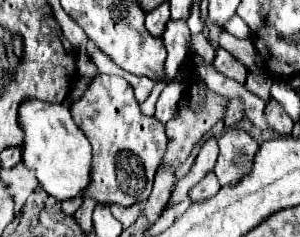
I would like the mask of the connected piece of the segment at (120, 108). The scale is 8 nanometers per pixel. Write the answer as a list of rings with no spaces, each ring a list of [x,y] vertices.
[[[96,75],[90,85],[86,87],[84,95],[72,103],[70,113],[76,125],[84,131],[84,135],[92,143],[94,161],[92,161],[92,179],[90,185],[84,189],[84,195],[96,199],[98,203],[118,203],[118,205],[134,205],[146,201],[152,191],[152,181],[156,175],[162,157],[166,155],[166,127],[154,115],[144,115],[140,111],[140,103],[134,101],[134,91],[126,81],[118,75]]]

